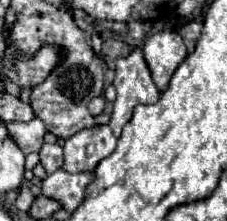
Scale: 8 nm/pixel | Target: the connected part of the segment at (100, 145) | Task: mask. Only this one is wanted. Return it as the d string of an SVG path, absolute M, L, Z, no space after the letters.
M95 126L91 130L81 130L79 134L65 140L65 172L91 172L95 166L109 156L117 146L109 126Z

